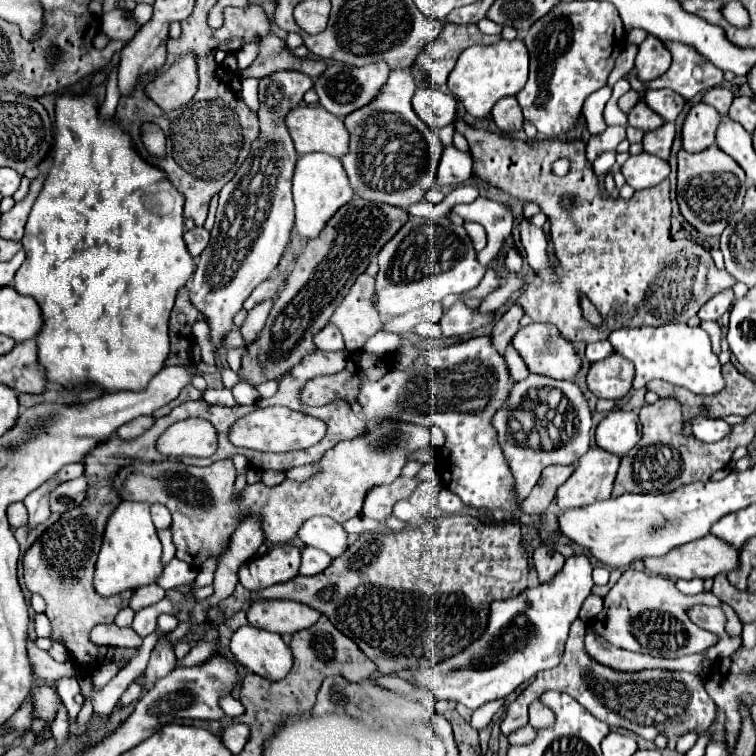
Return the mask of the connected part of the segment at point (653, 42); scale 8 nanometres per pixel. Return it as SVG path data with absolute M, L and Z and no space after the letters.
M648 36L636 56L636 76L640 82L650 82L670 68L670 52L656 36Z

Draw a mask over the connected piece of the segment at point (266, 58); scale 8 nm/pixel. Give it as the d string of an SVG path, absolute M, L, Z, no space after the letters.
M268 34L260 38L262 50L258 58L244 70L238 70L240 78L250 78L250 76L268 76L274 70L298 70L308 74L310 78L318 78L326 70L324 60L310 60L310 58L298 58L292 54L292 50L286 46L284 40L280 40L274 34Z

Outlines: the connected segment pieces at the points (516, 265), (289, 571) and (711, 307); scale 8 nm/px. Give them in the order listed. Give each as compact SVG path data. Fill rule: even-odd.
M512 248L505 259L505 265L510 270L510 272L514 272L514 274L518 274L520 272L520 268L522 268L522 256L520 256L520 252L516 250L516 248Z
M274 546L264 556L256 556L240 566L240 584L252 592L298 576L300 550L296 546Z
M728 288L728 290L724 290L724 292L716 294L714 298L710 298L710 300L700 308L698 318L700 318L700 320L718 320L724 312L730 310L732 302L734 302L734 292L732 292L732 288Z

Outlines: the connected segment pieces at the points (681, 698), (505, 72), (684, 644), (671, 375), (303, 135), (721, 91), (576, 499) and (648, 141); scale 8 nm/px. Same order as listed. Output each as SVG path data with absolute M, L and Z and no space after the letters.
M576 620L570 626L562 662L552 670L538 672L534 682L512 704L508 704L506 718L500 724L504 736L510 736L512 732L528 724L528 706L548 690L570 694L594 718L606 722L608 726L626 728L644 740L654 740L658 734L664 734L666 738L680 738L686 732L700 734L710 728L716 718L716 704L706 694L704 684L696 674L672 670L616 672L614 668L604 668L604 664L588 656L582 642L582 628L584 622Z
M500 40L490 46L466 48L448 78L448 90L454 94L474 118L490 114L492 106L506 96L516 96L528 78L528 50L522 40Z
M626 570L620 580L612 586L610 594L604 598L604 610L592 620L592 630L600 634L610 644L630 650L630 652L642 652L650 656L664 656L664 658L680 658L686 654L702 652L718 642L718 636L698 628L688 620L684 614L684 608L694 604L708 604L708 606L720 606L726 614L726 634L728 636L740 636L742 634L742 622L736 616L736 612L718 600L712 592L702 592L696 596L682 594L674 580L646 574L638 570Z
M664 324L658 328L620 328L614 330L608 340L614 350L624 358L632 360L636 366L634 388L644 388L650 380L658 378L674 386L688 388L696 394L716 394L724 388L724 378L720 374L718 356L712 352L710 336L702 328L690 328L688 324Z
M292 108L286 116L286 128L298 154L326 152L340 158L348 152L348 130L342 120L326 108Z
M720 86L708 90L702 98L702 102L714 106L720 112L720 116L728 116L728 108L730 108L732 100L734 100L734 94L728 88L720 88Z
M600 448L588 450L578 460L574 474L558 488L556 492L558 506L562 510L568 510L608 500L614 488L618 464L620 458L606 450Z
M666 122L660 130L652 130L644 134L644 152L660 156L664 160L668 160L670 156L670 146L674 140L674 122Z

